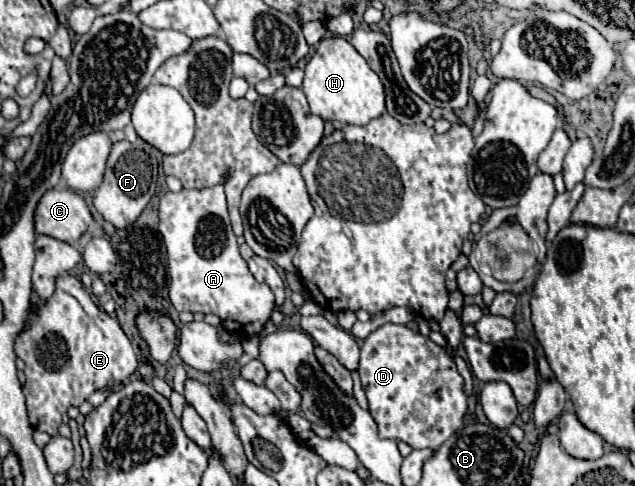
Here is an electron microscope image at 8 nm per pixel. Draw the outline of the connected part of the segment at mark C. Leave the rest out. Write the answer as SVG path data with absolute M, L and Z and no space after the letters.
M47 190L35 208L35 232L73 246L91 222L85 200L73 190Z

